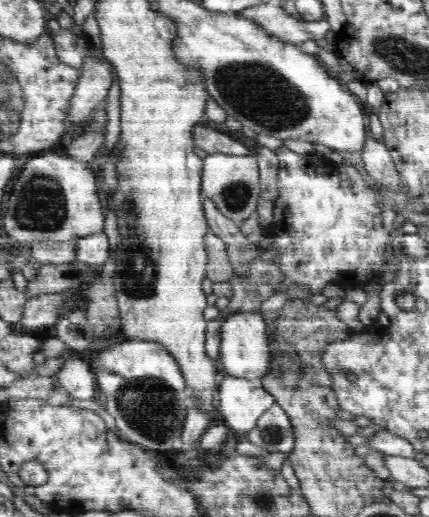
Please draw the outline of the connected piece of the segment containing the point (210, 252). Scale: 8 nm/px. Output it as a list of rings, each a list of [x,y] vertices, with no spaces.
[[[212,231],[205,236],[207,262],[206,270],[208,280],[214,282],[230,281],[234,274],[228,253],[226,253],[226,242]]]

